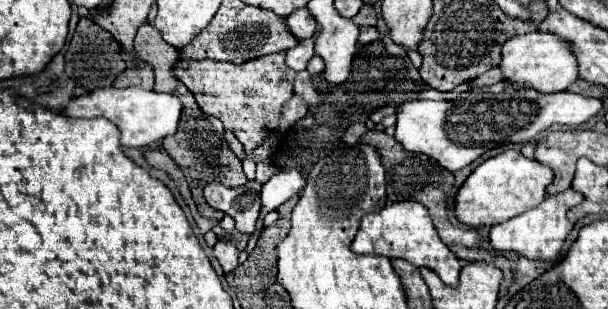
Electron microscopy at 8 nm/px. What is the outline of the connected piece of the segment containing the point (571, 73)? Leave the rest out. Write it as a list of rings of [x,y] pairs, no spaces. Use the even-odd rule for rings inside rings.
[[[542,30],[508,38],[502,50],[500,68],[506,80],[514,82],[516,86],[536,88],[540,92],[566,90],[578,78],[578,60],[572,50],[572,44],[552,32],[542,32]]]

